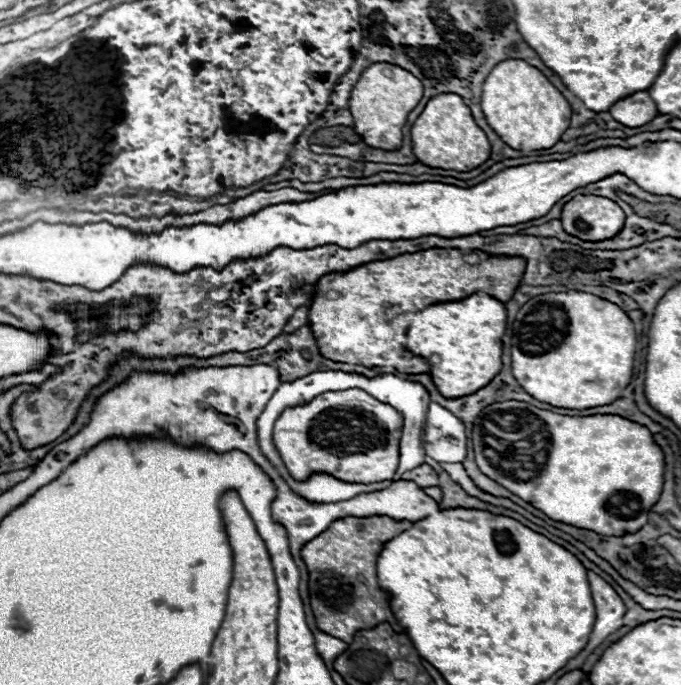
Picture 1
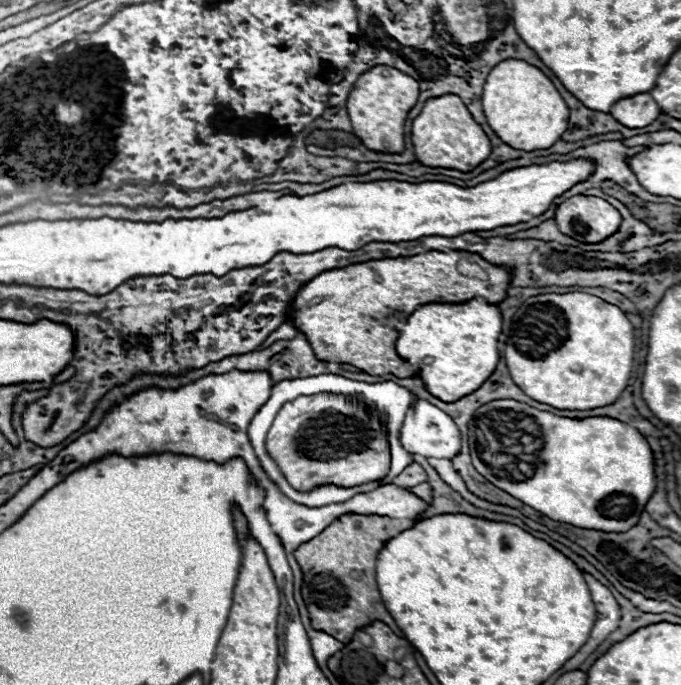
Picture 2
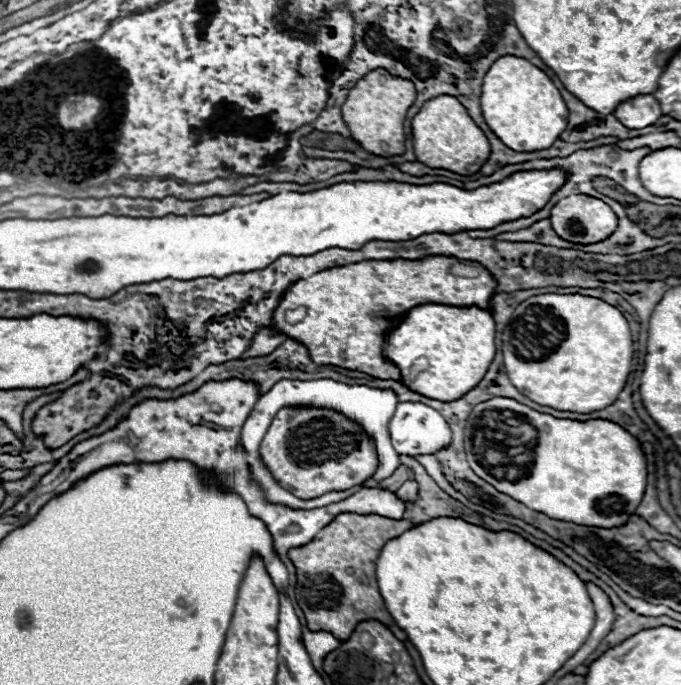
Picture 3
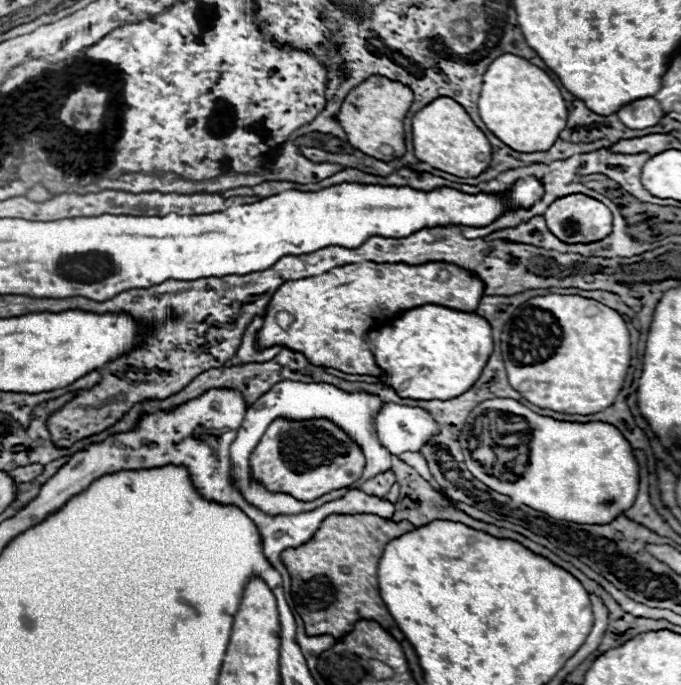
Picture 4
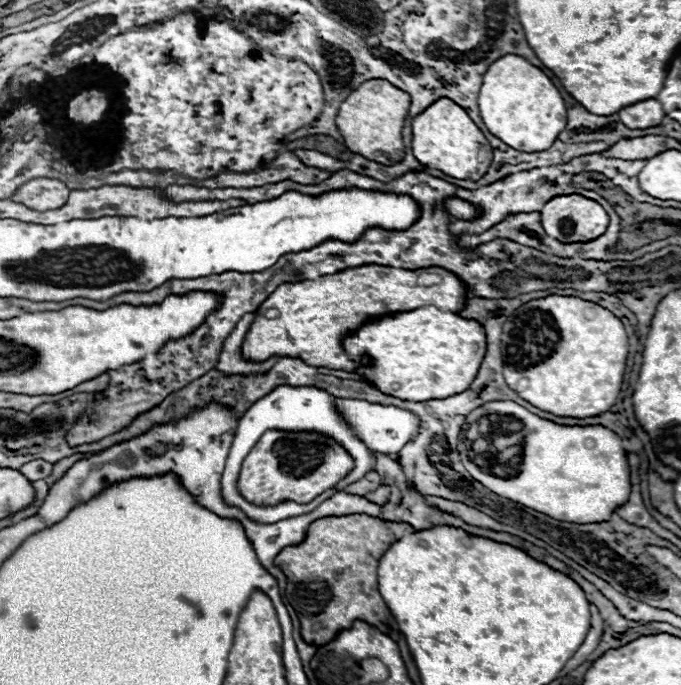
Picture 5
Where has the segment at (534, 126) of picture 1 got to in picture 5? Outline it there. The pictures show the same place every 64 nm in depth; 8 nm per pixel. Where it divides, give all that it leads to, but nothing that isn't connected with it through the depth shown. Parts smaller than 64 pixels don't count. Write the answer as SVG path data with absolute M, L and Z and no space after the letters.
M514 54L498 58L486 70L478 106L486 128L520 152L548 150L566 126L566 106L558 88L540 68Z

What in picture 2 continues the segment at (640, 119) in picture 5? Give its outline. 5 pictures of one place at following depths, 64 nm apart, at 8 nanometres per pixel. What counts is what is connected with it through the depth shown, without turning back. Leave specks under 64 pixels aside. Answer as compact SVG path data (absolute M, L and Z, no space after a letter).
M636 94L636 98L624 98L624 102L616 102L610 114L628 128L644 128L662 112L650 94Z

